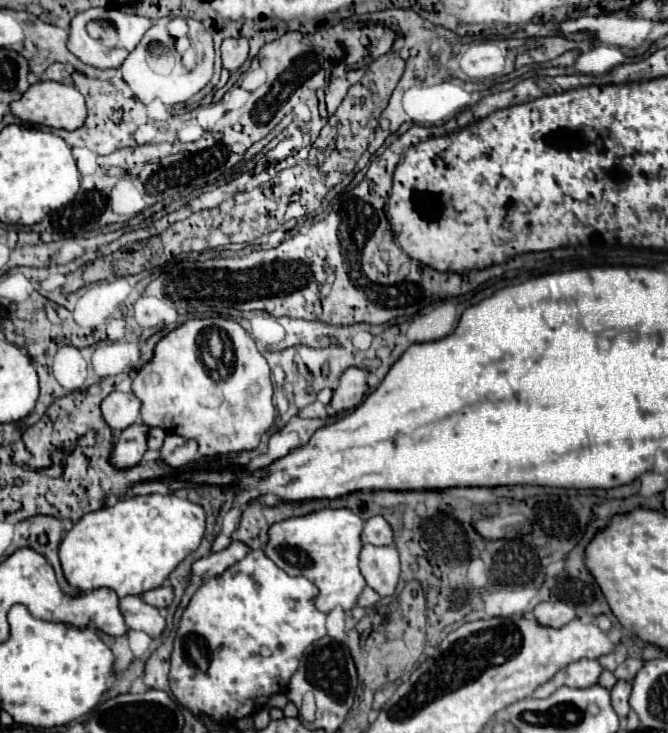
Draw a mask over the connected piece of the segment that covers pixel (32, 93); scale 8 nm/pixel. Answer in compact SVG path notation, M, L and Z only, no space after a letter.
M37 81L37 83L33 83L21 95L21 99L13 101L9 107L11 107L11 113L15 117L19 117L21 121L45 125L45 127L59 127L59 129L67 129L67 131L81 127L83 119L87 117L83 95L73 85L63 85L63 83L57 83L57 81Z

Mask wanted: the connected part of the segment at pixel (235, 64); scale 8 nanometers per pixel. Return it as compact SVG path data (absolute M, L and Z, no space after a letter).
M239 37L239 39L225 39L221 43L221 59L223 59L223 67L229 69L231 73L237 71L245 59L249 55L249 43L247 39Z

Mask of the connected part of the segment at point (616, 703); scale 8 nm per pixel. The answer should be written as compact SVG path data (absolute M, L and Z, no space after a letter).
M617 681L617 685L611 689L611 703L615 711L619 711L619 717L625 717L631 711L629 695L631 695L631 683L627 681Z

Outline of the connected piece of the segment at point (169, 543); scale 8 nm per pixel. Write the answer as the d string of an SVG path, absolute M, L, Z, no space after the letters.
M179 493L121 499L113 507L83 515L59 545L67 583L83 593L109 587L119 597L163 587L175 567L193 553L205 533L205 511Z

